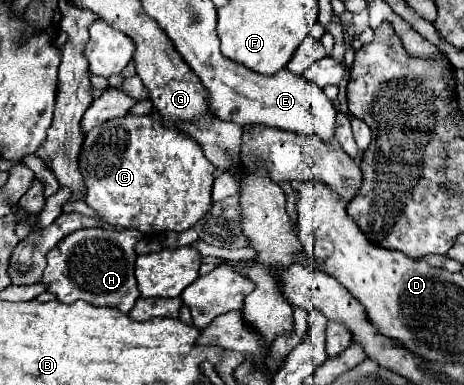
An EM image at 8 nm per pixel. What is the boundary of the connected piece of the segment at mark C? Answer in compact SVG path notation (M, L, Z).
M128 113L124 117L110 119L90 133L86 133L82 151L78 155L80 173L86 185L84 201L110 225L136 229L140 233L158 233L158 231L186 231L198 219L206 215L212 205L212 183L216 177L214 165L204 157L198 143L176 127L164 125L160 119L150 115Z

